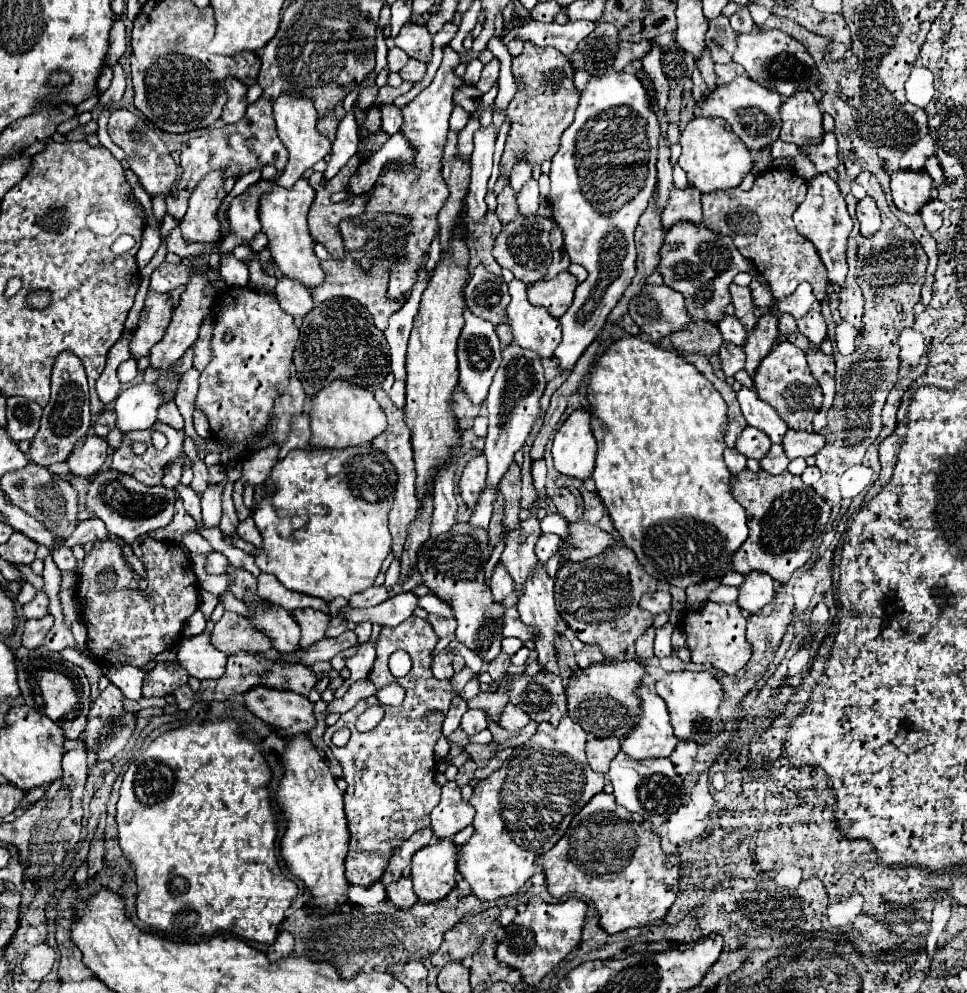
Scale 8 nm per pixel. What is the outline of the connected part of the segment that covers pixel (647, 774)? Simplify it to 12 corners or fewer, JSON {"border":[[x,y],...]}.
{"border":[[669,758],[611,762],[617,804],[659,828],[683,806]]}

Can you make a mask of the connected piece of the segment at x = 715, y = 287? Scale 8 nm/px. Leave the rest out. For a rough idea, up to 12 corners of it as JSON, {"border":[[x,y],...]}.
{"border":[[691,222],[667,232],[657,270],[693,320],[723,320],[737,272],[729,236]]}

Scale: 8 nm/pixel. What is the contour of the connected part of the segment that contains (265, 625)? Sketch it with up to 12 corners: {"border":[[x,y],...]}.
{"border":[[281,606],[251,616],[279,652],[295,652],[301,632]]}

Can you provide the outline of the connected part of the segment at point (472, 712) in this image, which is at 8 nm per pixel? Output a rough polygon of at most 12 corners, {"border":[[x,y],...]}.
{"border":[[479,708],[463,714],[461,728],[468,736],[487,728],[487,714]]}

